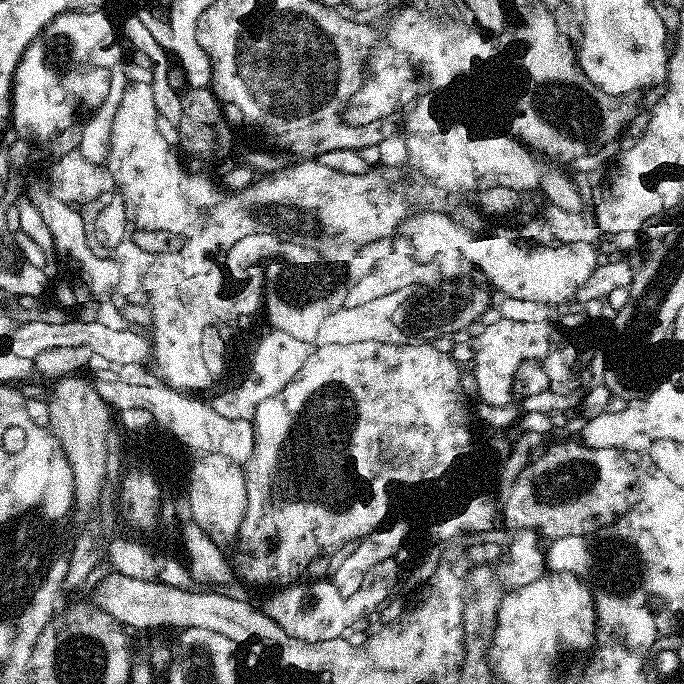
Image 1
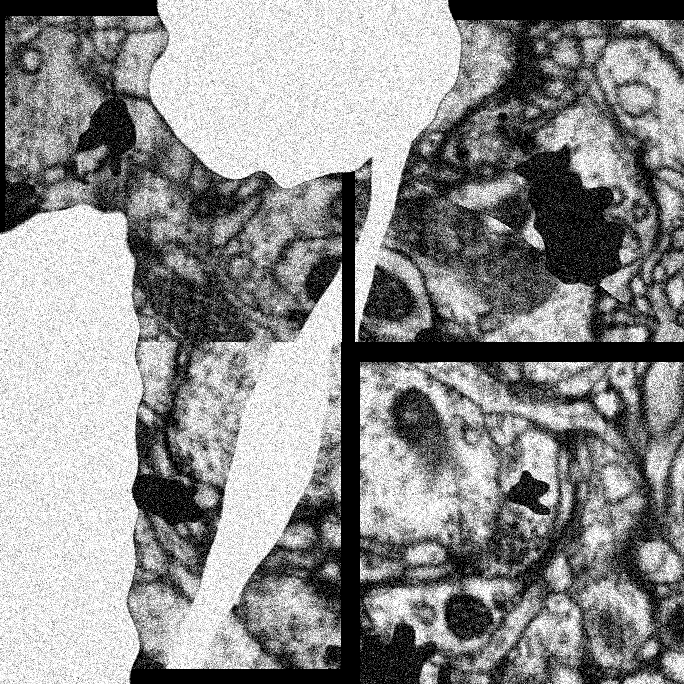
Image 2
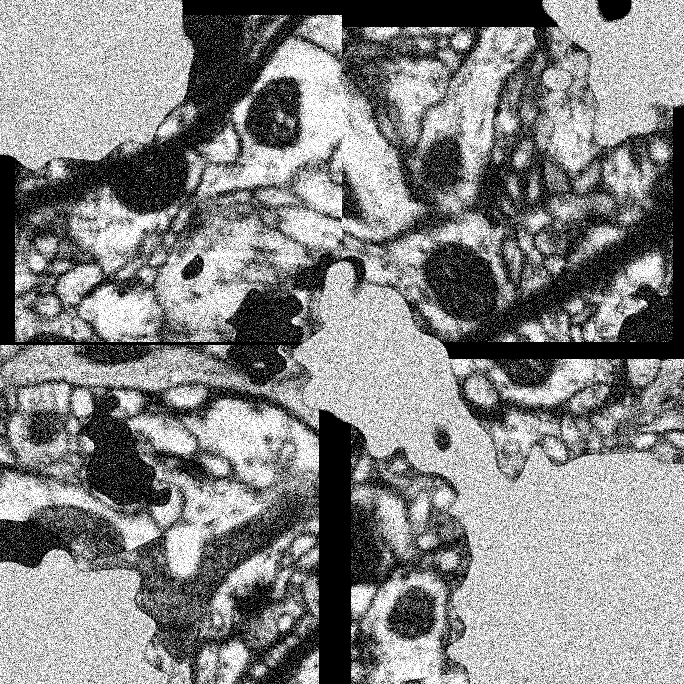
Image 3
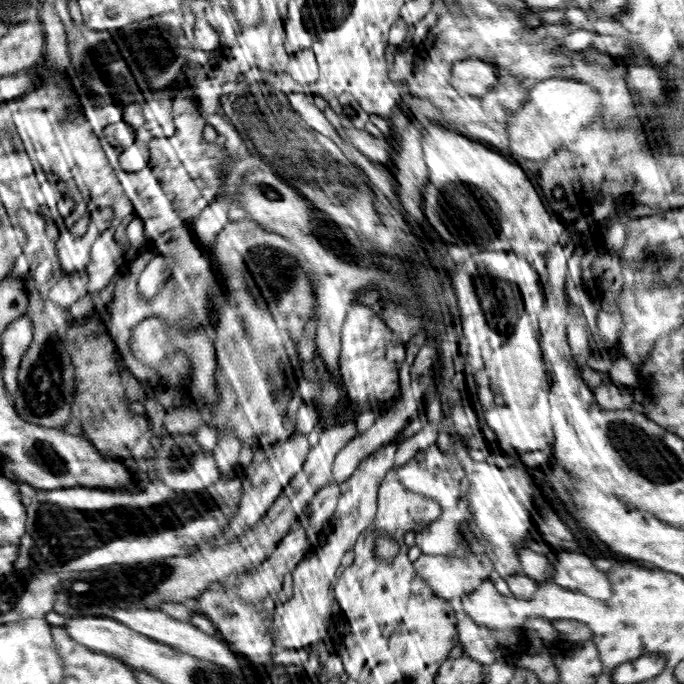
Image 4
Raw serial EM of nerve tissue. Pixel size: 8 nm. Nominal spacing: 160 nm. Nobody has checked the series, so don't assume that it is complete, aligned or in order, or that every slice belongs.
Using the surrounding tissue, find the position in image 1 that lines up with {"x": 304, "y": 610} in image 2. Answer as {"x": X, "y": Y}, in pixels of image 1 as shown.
{"x": 437, "y": 616}

